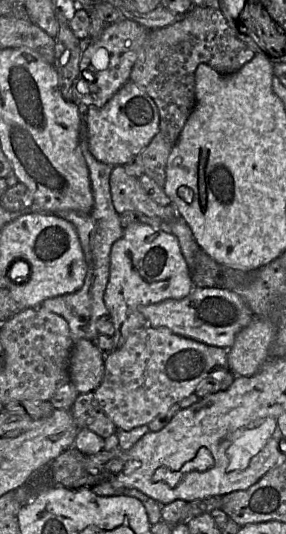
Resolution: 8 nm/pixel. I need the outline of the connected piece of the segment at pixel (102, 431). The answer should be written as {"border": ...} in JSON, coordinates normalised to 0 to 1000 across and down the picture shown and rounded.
{"border":[[[329,734],[276,738],[248,764],[248,773],[273,803],[311,803],[364,822],[413,805],[350,762]]]}

